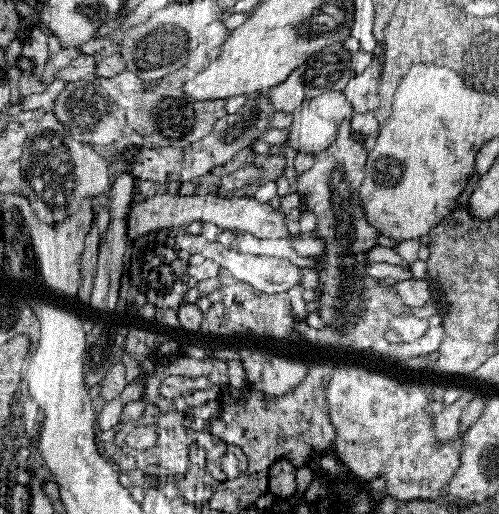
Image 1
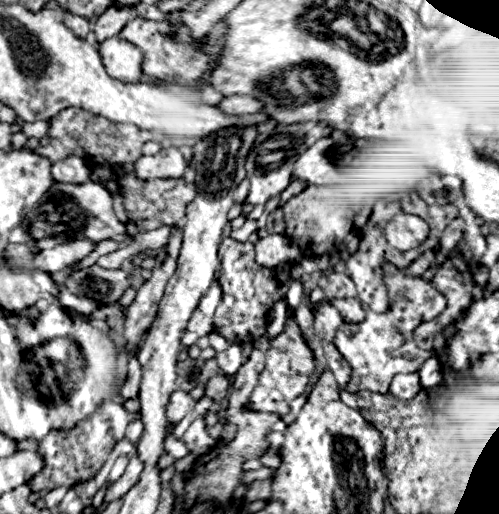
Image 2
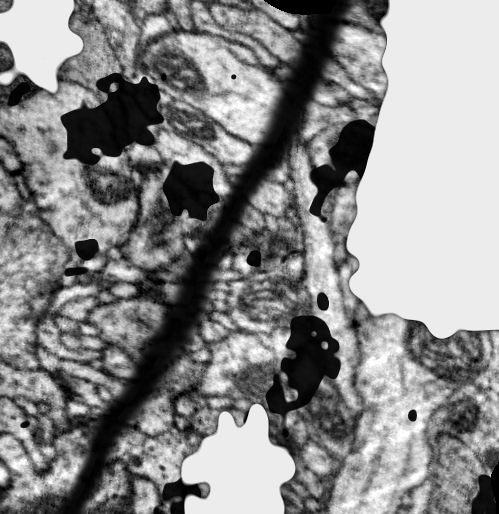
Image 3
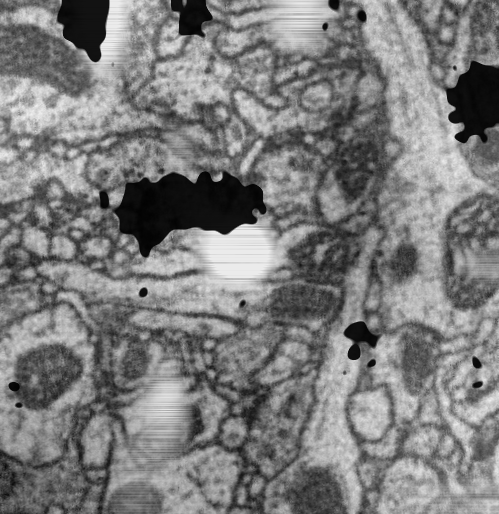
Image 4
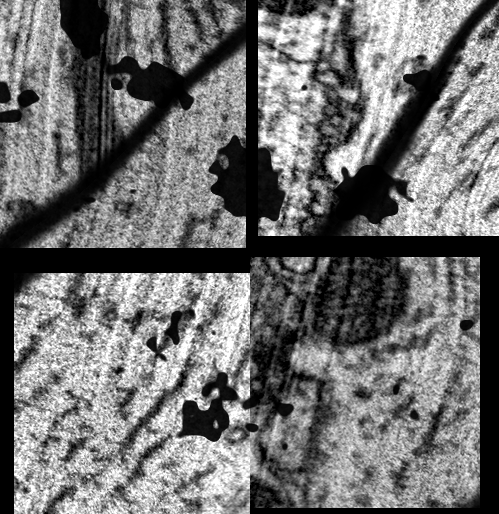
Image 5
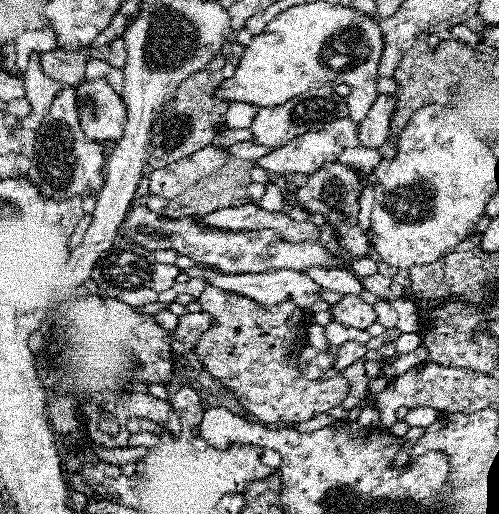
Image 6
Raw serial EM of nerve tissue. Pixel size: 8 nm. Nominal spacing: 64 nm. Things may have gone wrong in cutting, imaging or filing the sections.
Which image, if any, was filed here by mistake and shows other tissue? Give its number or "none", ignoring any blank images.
5

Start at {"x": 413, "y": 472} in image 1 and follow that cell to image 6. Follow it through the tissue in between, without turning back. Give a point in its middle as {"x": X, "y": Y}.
{"x": 334, "y": 490}

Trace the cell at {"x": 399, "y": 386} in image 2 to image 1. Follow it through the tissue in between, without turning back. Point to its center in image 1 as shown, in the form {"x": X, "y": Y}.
{"x": 281, "y": 481}

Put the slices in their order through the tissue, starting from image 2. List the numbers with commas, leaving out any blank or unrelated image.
2, 4, 6, 3, 1

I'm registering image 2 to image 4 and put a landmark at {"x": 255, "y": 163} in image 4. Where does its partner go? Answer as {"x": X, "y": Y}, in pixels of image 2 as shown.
{"x": 318, "y": 254}

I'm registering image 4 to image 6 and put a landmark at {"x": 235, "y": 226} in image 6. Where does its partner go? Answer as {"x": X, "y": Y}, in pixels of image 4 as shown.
{"x": 220, "y": 317}

